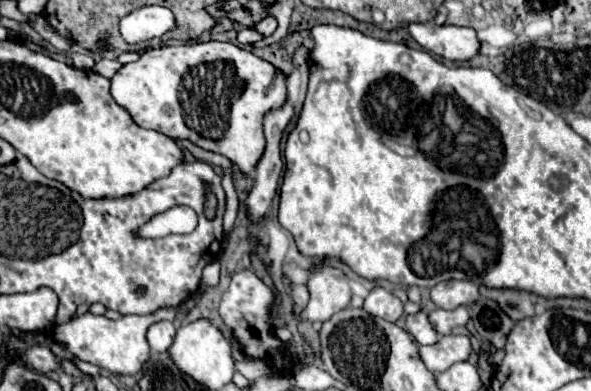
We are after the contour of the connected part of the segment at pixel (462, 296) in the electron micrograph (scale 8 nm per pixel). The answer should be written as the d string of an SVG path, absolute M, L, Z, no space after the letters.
M449 280L441 282L431 290L431 300L437 308L455 310L459 306L469 306L479 300L479 290L469 280Z

